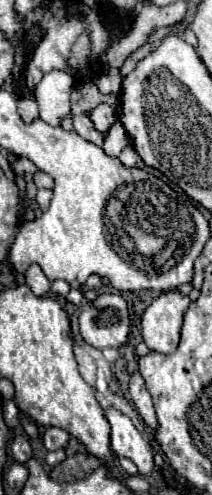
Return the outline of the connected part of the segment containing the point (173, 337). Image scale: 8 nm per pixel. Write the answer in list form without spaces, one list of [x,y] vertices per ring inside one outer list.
[[[180,291],[162,293],[142,315],[142,337],[150,351],[172,353],[180,341],[182,317],[190,299]]]

